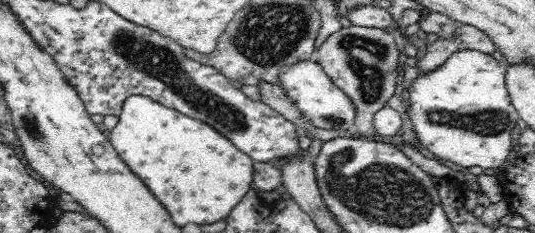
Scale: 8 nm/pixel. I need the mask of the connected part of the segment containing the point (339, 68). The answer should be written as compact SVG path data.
M343 23L337 32L325 39L310 60L319 63L327 76L353 101L356 106L355 126L363 138L386 142L402 151L403 141L400 141L400 144L395 143L394 139L381 136L374 128L375 113L385 107L385 102L395 92L397 64L402 60L391 33L381 28Z

